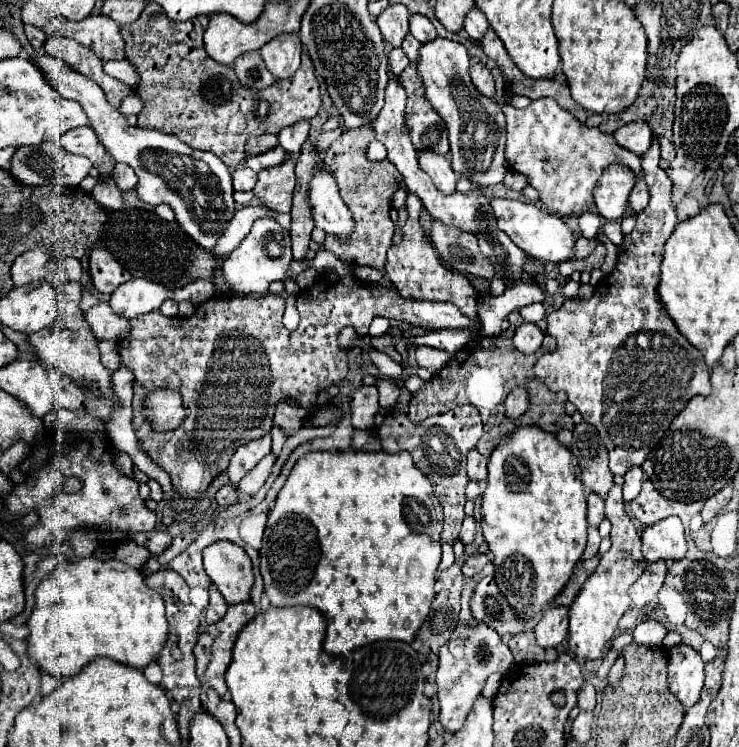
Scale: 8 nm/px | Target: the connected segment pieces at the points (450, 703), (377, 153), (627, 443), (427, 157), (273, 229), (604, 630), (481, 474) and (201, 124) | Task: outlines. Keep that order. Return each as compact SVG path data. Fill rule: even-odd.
M465 585L461 595L461 613L459 623L451 635L451 639L441 647L439 651L439 667L437 667L437 695L441 703L441 715L439 721L445 731L459 731L465 725L467 715L471 713L475 701L479 699L485 681L491 673L505 673L513 665L513 655L509 647L501 641L501 637L495 633L495 629L483 625L481 621L475 621L471 615L471 593L473 585Z
M373 141L373 143L369 143L367 157L369 157L371 161L383 161L383 159L387 157L387 151L385 151L383 143L379 143L379 141Z
M653 135L649 151L641 157L643 179L651 199L637 215L633 233L623 237L615 271L595 287L591 299L567 299L559 309L547 313L547 333L555 335L557 349L539 357L533 369L535 377L539 377L551 391L565 391L583 419L597 427L609 451L609 469L613 475L625 475L631 467L641 465L687 401L695 395L711 393L709 367L705 365L703 355L679 333L657 295L663 247L677 225L675 207L671 203L671 179L667 179L667 171L661 167L657 139L659 135Z
M419 153L419 167L433 179L435 187L443 193L443 195L451 195L455 193L455 185L457 185L457 175L451 169L451 163L437 153Z
M257 219L251 233L243 239L243 243L223 261L223 279L227 283L229 293L243 295L243 297L261 297L269 293L269 285L273 281L289 281L293 279L299 289L309 289L315 285L319 273L317 271L305 271L301 275L289 275L289 263L293 261L291 253L291 239L289 231L283 229L275 219Z
M613 487L605 497L605 515L611 521L611 549L601 557L595 573L585 581L577 599L569 607L569 649L579 659L601 659L607 641L615 635L617 621L631 607L631 599L627 595L629 587L641 577L647 561L641 553L641 537L625 513L625 501L621 495L621 487Z
M471 449L467 455L467 475L475 481L483 481L487 477L487 459L477 453L477 449Z
M147 3L143 13L137 21L127 23L121 27L121 35L125 39L125 59L137 69L139 73L139 85L135 87L135 93L139 95L143 109L137 115L139 127L151 127L163 133L171 133L179 137L183 143L191 145L193 149L205 149L215 153L233 173L237 165L245 159L245 141L249 137L257 137L263 133L279 133L281 129L305 119L313 119L321 105L321 93L319 83L313 71L313 63L303 51L301 55L301 67L291 77L289 87L285 89L285 81L275 81L271 87L263 91L249 91L239 85L233 69L229 65L221 65L213 61L205 47L203 47L203 33L209 25L209 17L195 17L185 23L175 23L167 19L167 15L159 9L157 3Z

